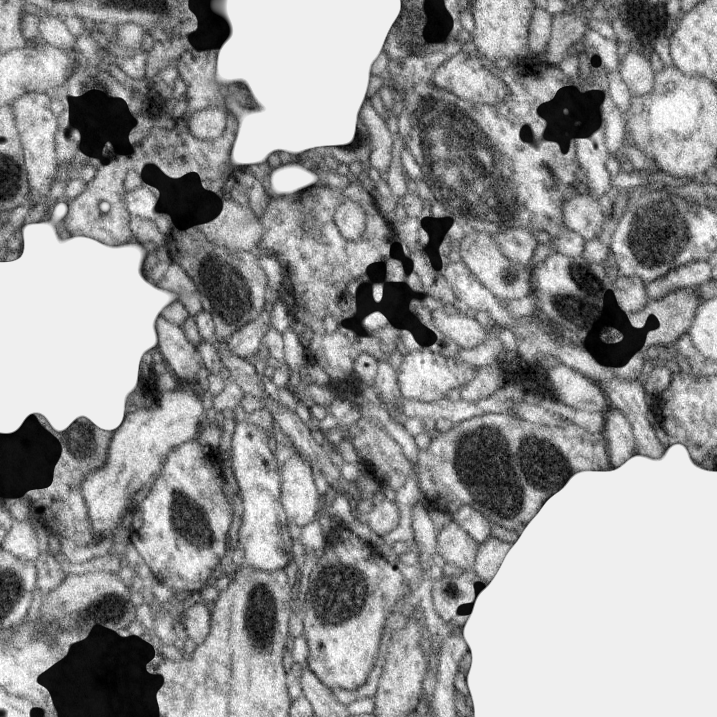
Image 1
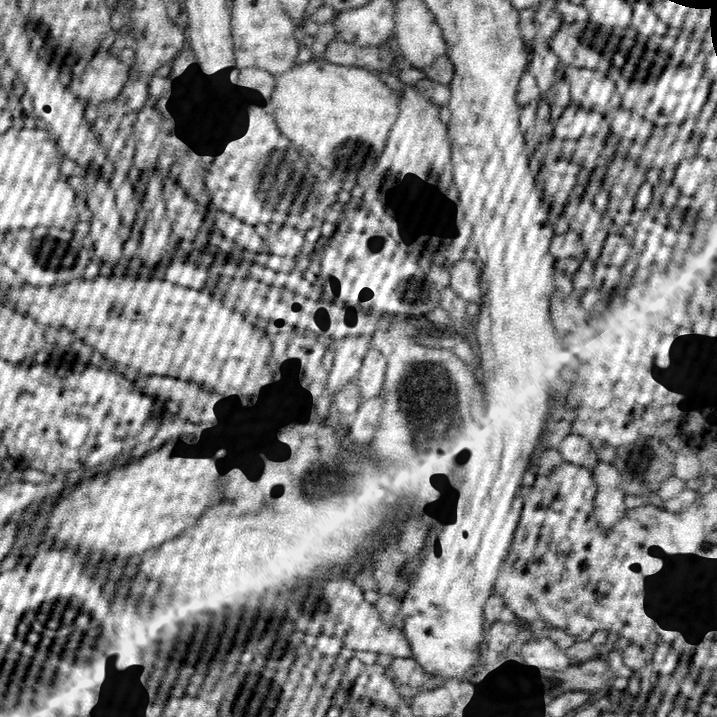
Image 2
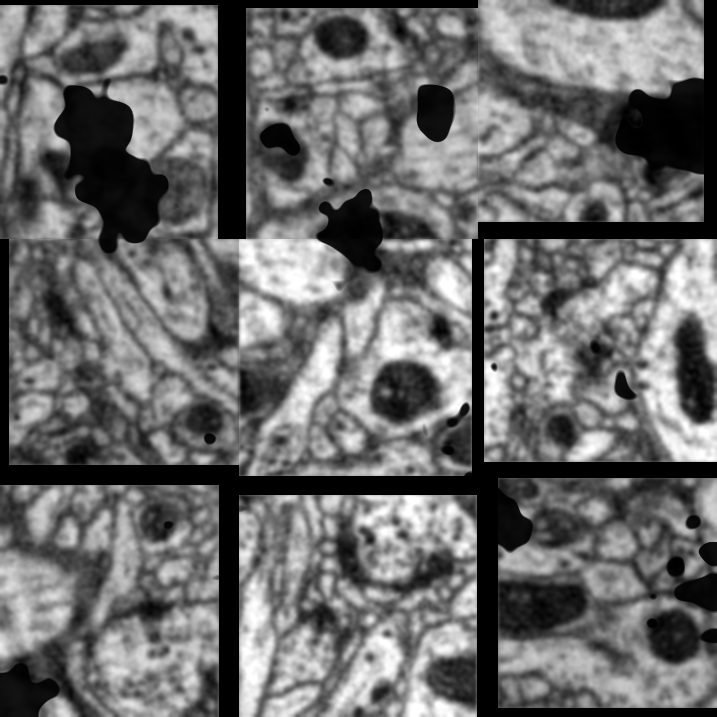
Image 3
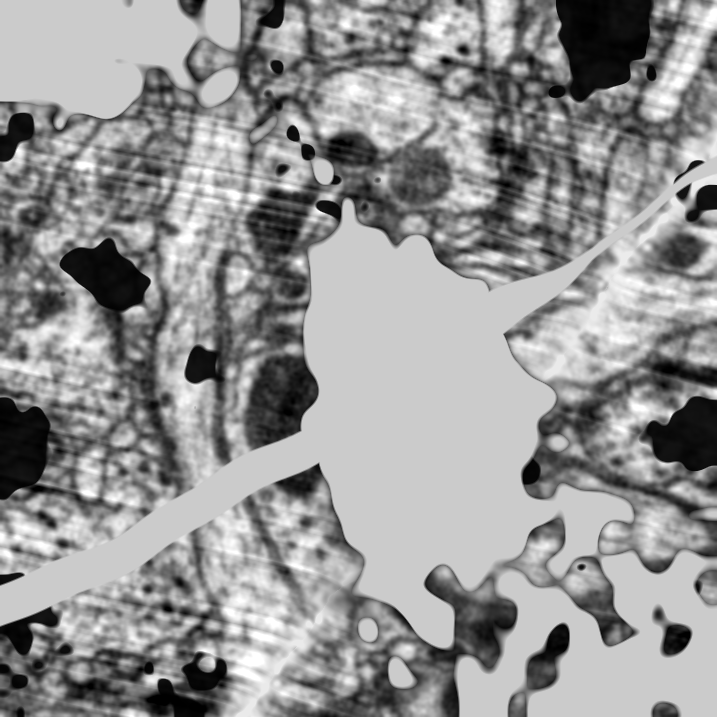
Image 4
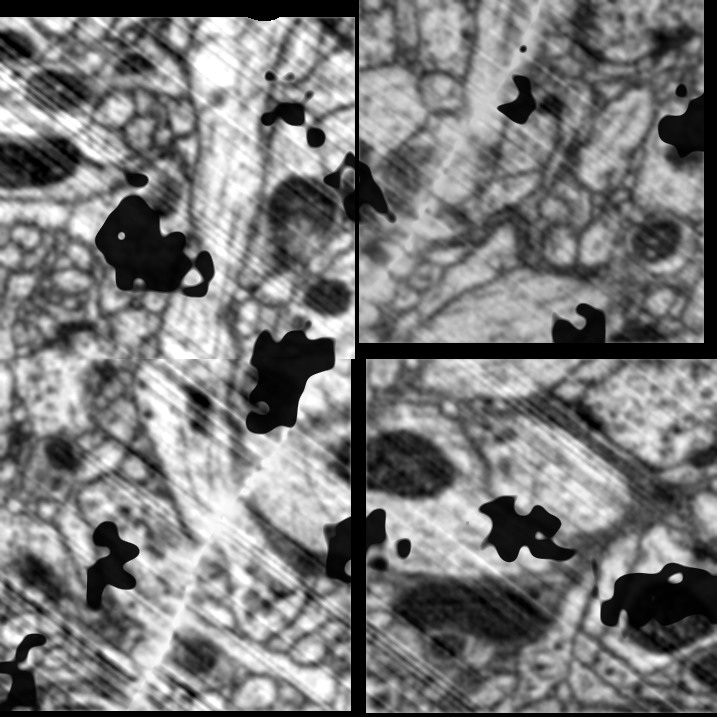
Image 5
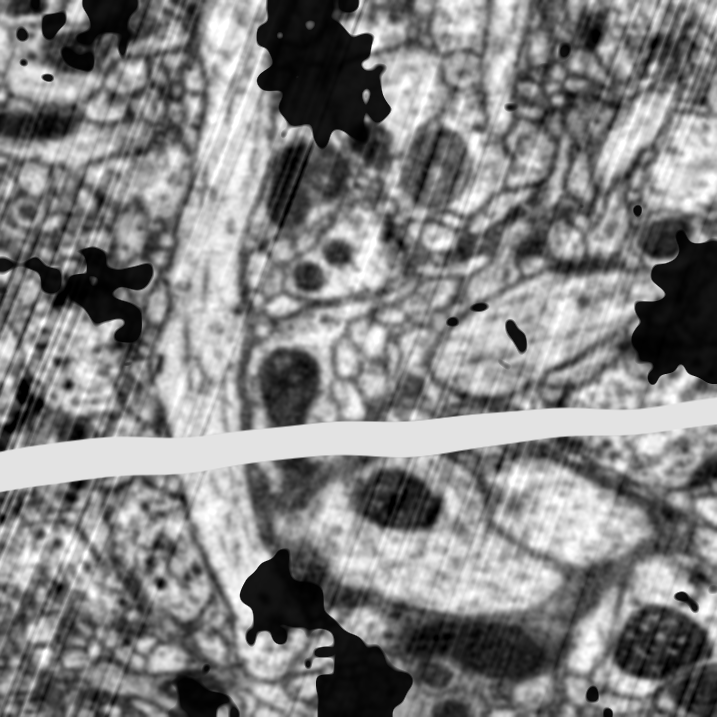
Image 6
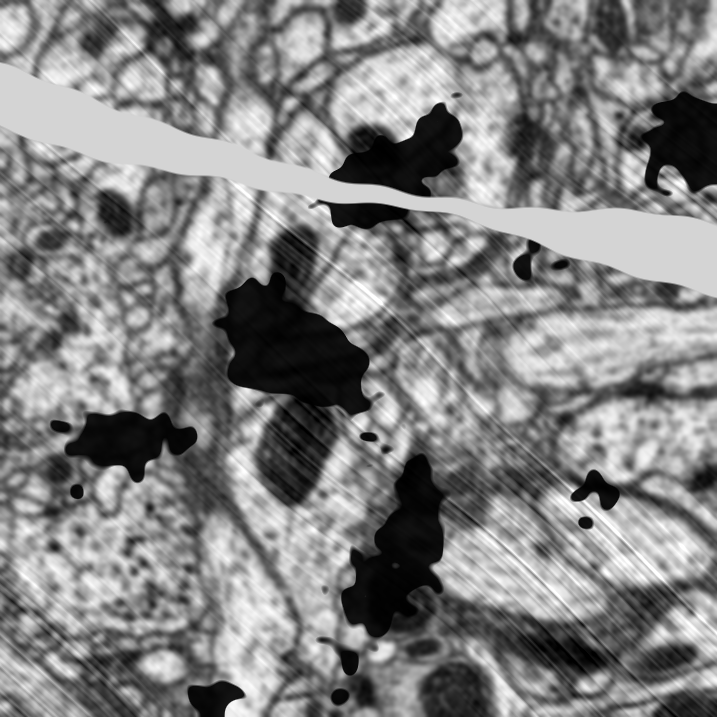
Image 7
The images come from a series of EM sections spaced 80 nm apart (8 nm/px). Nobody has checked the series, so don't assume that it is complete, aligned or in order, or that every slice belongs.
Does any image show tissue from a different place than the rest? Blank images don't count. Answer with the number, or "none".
1

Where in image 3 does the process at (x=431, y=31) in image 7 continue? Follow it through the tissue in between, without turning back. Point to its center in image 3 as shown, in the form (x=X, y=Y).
(x=94, y=51)

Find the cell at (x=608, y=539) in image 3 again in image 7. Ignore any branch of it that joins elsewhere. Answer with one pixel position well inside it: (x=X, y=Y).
(x=144, y=81)

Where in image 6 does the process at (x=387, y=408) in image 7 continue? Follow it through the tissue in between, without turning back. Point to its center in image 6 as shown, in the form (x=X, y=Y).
(x=374, y=340)

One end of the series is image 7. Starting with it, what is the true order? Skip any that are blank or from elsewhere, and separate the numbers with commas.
7, 4, 2, 6, 5, 3

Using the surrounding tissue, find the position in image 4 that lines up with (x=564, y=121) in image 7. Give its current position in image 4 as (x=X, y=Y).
(x=545, y=138)

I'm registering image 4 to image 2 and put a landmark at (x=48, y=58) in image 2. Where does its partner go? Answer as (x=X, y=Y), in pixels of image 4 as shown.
(x=657, y=53)

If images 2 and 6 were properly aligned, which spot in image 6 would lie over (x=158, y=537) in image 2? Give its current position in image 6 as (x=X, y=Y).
(x=566, y=554)

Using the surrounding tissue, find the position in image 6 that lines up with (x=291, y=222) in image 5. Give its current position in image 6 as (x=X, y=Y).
(x=299, y=176)

